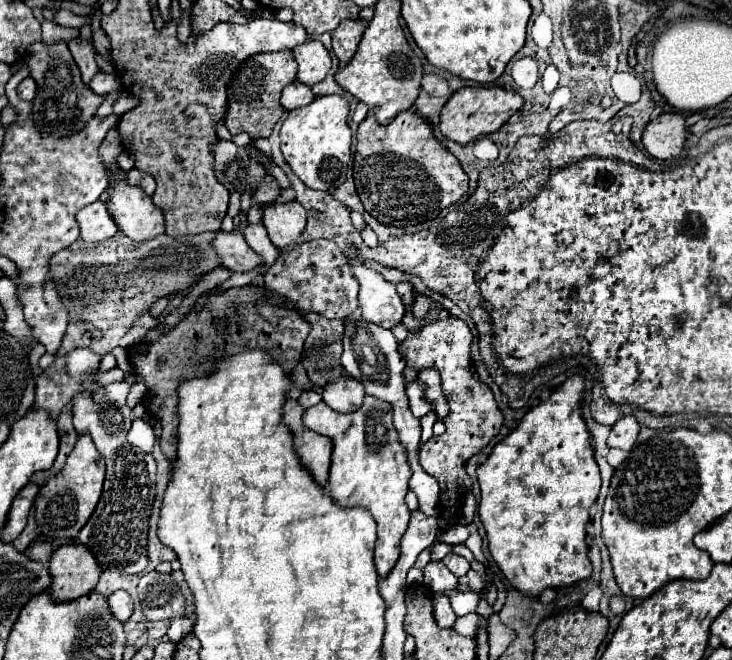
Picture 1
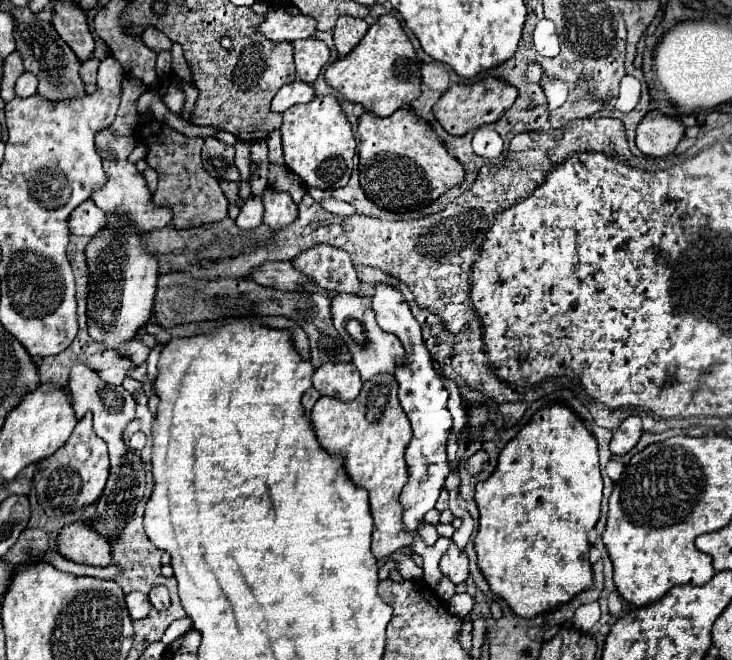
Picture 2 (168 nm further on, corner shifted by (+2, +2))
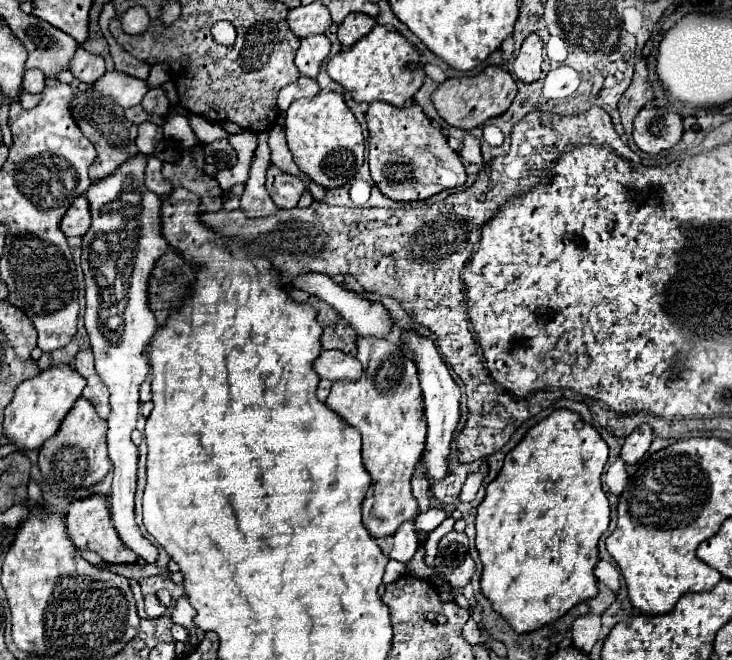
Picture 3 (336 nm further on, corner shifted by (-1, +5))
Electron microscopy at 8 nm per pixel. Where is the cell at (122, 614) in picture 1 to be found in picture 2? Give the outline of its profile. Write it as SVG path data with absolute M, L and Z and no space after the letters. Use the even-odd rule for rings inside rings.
M131 592L127 594L127 608L129 608L129 614L133 620L139 620L139 618L147 618L149 612L151 612L151 604L149 604L149 598L141 592Z

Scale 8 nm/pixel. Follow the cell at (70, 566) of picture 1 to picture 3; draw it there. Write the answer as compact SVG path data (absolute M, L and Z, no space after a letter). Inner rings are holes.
M100 495L82 499L82 501L74 501L68 507L66 531L68 531L74 547L100 553L102 561L106 561L106 563L136 563L136 559L138 559L138 555L132 553L128 547L124 547L124 543L120 541L120 537L112 525L112 519L110 519L110 505Z

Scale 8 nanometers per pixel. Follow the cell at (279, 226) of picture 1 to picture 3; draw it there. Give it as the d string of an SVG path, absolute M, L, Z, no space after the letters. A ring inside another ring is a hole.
M270 167L266 173L266 189L280 209L292 209L298 205L298 199L306 187L298 177L292 177L278 167Z

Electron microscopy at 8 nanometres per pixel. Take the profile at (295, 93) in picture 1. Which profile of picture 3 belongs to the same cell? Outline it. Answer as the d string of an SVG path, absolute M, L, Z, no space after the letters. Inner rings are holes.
M300 77L298 81L294 81L294 83L290 83L290 85L280 89L280 93L278 93L278 107L280 107L280 111L286 111L292 101L302 99L302 97L308 97L308 99L316 97L318 91L320 91L320 87L318 87L316 79Z

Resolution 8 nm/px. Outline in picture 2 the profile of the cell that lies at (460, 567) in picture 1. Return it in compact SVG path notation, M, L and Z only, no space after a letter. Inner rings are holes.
M451 542L449 552L445 552L445 556L441 556L441 572L443 572L443 576L447 576L453 584L461 584L461 582L465 582L467 576L469 576L467 554L465 554L455 542Z

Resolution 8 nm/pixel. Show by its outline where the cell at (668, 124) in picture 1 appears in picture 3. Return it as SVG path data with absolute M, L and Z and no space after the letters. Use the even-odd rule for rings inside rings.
M642 109L634 119L634 141L640 151L656 155L682 139L682 117L666 109Z

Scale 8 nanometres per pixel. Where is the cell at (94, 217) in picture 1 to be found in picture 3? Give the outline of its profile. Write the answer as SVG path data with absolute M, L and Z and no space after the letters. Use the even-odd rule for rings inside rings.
M80 195L78 201L72 203L70 209L64 213L60 227L62 227L66 237L70 237L70 235L84 235L90 229L90 221L92 221L92 217L90 217L90 203L88 203L88 199L84 195Z

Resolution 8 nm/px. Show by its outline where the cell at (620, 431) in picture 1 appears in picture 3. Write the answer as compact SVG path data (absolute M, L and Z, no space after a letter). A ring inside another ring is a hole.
M642 423L638 429L634 429L634 431L626 437L626 441L624 441L622 449L620 449L620 459L622 459L624 463L630 463L630 465L638 463L638 461L644 457L644 453L648 451L652 439L654 439L652 427L650 427L648 423Z

